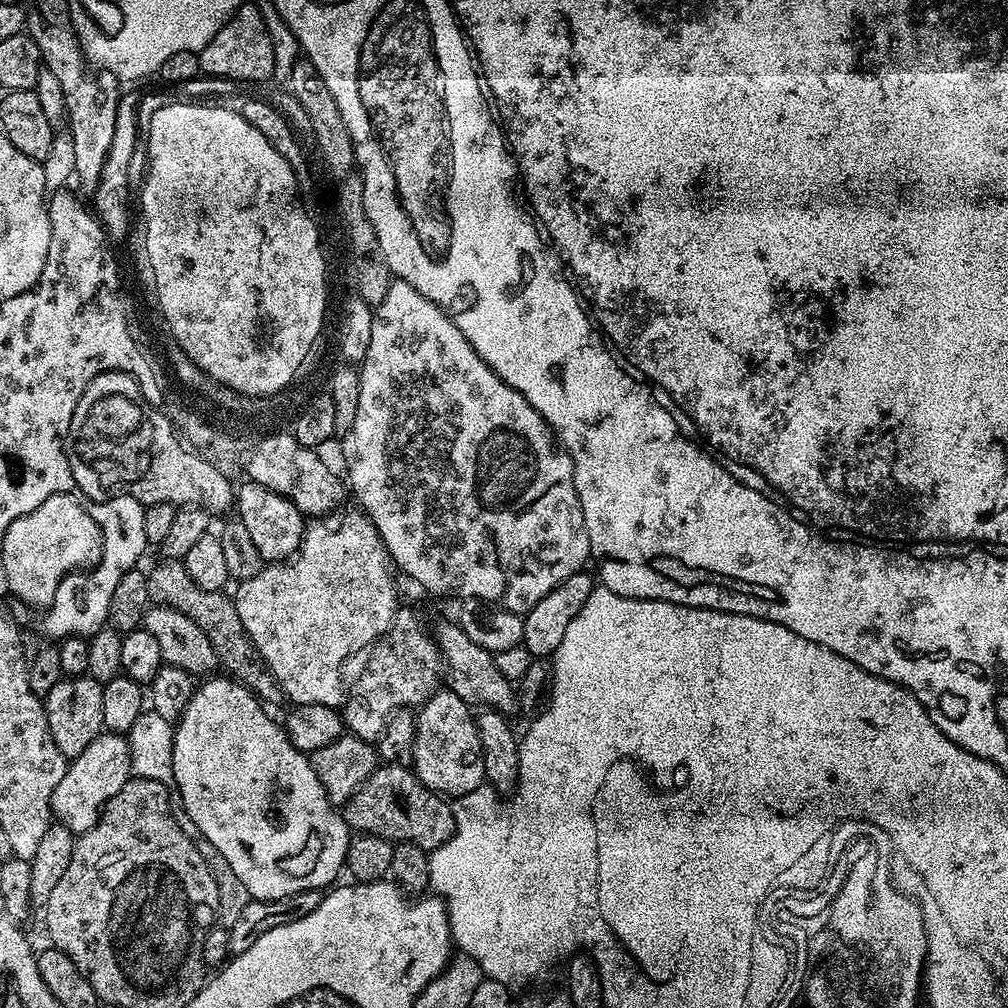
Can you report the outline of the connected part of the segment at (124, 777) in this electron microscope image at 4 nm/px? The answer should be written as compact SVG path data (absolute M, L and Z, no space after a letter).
M100 733L82 754L73 757L65 767L62 780L51 794L51 810L57 823L67 826L73 835L79 836L92 829L100 817L100 811L131 777L129 746L119 733Z

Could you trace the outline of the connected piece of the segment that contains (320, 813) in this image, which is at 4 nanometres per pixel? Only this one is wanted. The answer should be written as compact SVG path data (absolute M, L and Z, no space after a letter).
M208 678L204 684L195 689L189 704L181 714L178 723L172 733L172 784L180 791L179 799L184 805L184 812L192 816L192 821L196 827L196 832L203 839L214 842L218 846L218 851L230 862L230 867L234 869L234 874L242 878L242 886L248 888L249 897L257 901L276 900L286 898L288 895L298 894L299 891L310 891L312 889L324 890L329 887L328 880L336 876L336 871L344 868L344 849L346 847L346 825L344 817L338 811L337 805L330 802L326 790L320 784L319 778L312 771L311 759L306 758L305 753L298 752L286 733L279 727L272 728L268 720L264 720L263 703L258 702L257 697L252 695L251 690L243 686L232 688L233 681L228 678L216 680Z

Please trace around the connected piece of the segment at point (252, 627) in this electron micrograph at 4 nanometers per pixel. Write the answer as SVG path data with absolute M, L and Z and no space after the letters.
M355 511L346 513L341 520L336 520L333 524L324 524L328 522L309 523L304 529L304 541L300 544L300 550L291 562L269 563L258 574L254 574L254 578L241 580L235 585L234 599L238 610L238 618L242 622L246 634L252 639L256 649L260 651L260 657L264 659L264 663L268 665L268 669L272 671L274 678L282 686L285 697L289 701L292 700L291 703L293 705L321 704L322 706L339 709L346 699L346 688L340 685L340 663L355 648L365 647L364 649L367 649L375 644L391 628L392 620L396 616L398 601L396 601L396 580L392 577L392 572L394 573L392 556L386 550L379 530L374 527L367 515L363 511Z

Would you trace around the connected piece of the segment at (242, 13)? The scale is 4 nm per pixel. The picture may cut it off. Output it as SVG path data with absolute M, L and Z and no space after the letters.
M245 2L242 7L237 8L198 55L200 71L205 77L271 81L274 76L274 46L270 42L270 30L266 30L266 22L252 2Z

